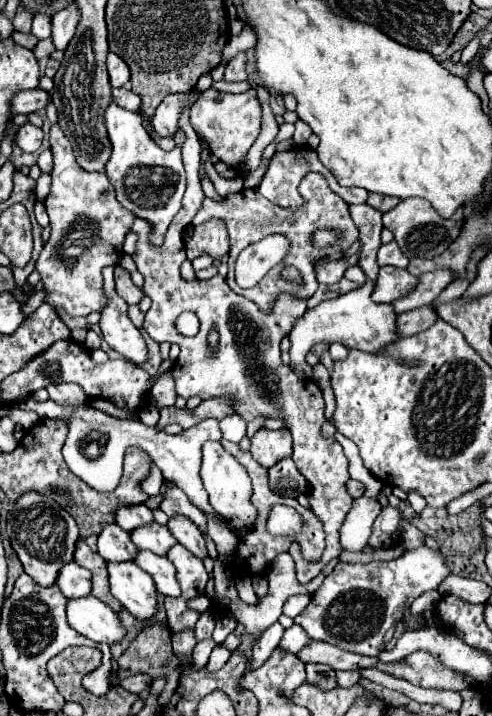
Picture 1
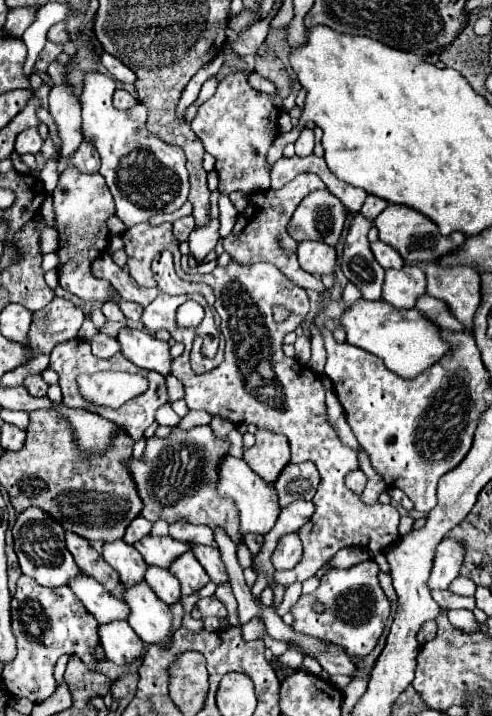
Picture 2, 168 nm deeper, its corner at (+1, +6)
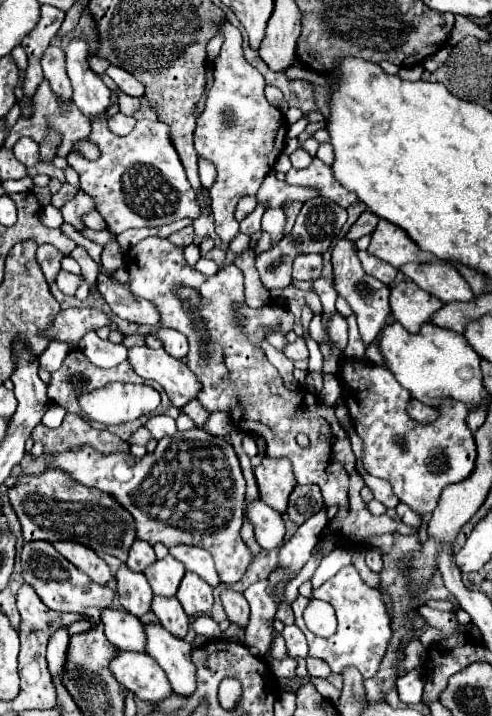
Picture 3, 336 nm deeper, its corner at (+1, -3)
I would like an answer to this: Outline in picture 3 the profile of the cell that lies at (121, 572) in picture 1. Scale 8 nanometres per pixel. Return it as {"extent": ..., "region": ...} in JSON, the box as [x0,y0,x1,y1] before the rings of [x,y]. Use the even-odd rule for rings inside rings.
{"extent":[147,624,197,696],"region":[[[149,624],[147,632],[147,654],[157,660],[157,664],[165,670],[173,692],[181,696],[191,696],[197,688],[195,666],[191,662],[191,644],[185,640],[177,640],[163,626]]]}

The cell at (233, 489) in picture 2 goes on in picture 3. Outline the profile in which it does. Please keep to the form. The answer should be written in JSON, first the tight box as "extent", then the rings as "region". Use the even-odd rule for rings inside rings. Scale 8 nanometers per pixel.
{"extent":[247,500,285,550],"region":[[[255,500],[247,504],[249,520],[255,526],[255,538],[263,550],[277,550],[285,538],[283,518],[269,508],[263,500]]]}

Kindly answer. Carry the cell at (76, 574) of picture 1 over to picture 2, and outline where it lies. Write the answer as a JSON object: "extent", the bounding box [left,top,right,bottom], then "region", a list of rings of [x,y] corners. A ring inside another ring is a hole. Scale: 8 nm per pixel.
{"extent":[69,573,129,623],"region":[[[79,573],[79,577],[75,577],[75,581],[71,581],[69,587],[79,597],[79,601],[85,605],[85,609],[95,615],[99,623],[129,617],[129,607],[121,599],[105,591],[105,587],[99,585],[99,581],[95,581],[93,577]]]}

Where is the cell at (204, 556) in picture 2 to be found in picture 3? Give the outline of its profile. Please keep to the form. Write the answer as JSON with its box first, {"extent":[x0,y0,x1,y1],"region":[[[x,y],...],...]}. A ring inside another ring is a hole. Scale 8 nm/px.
{"extent":[221,588,249,628],"region":[[[227,588],[221,594],[221,602],[225,606],[227,618],[233,624],[237,624],[237,626],[247,628],[247,622],[249,622],[249,604],[247,604],[245,596],[239,594],[239,592],[235,592],[235,590],[231,590],[231,588]]]}

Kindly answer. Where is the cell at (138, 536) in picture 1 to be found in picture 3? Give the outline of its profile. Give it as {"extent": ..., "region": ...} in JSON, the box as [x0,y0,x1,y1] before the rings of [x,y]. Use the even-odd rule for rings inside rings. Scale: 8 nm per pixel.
{"extent":[145,556,185,598],"region":[[[171,556],[157,560],[145,570],[145,576],[153,588],[153,594],[165,596],[165,598],[171,598],[177,594],[183,574],[185,574],[185,568]]]}

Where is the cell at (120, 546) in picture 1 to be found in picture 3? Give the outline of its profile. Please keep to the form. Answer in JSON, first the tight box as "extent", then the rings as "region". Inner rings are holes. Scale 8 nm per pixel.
{"extent":[117,564,151,616],"region":[[[125,564],[117,570],[117,594],[127,612],[143,616],[151,610],[151,586],[143,574],[131,572]]]}

